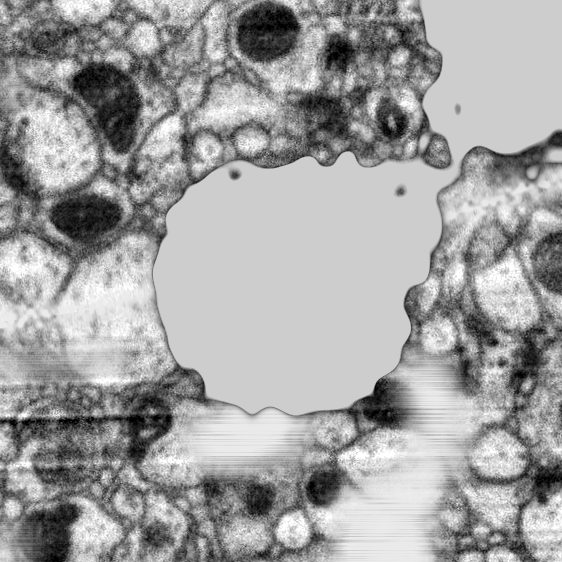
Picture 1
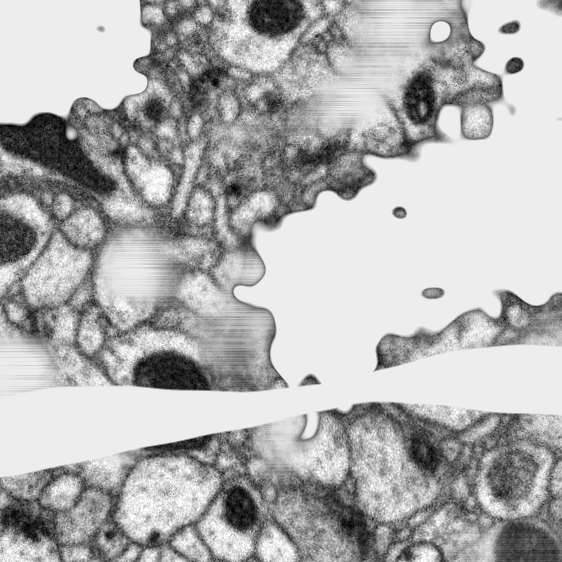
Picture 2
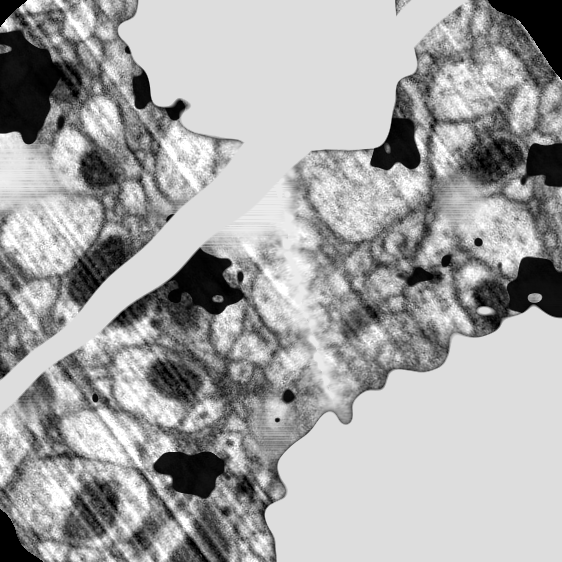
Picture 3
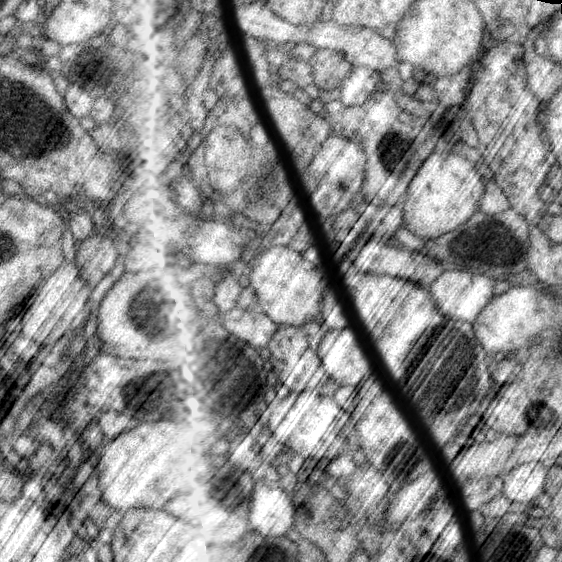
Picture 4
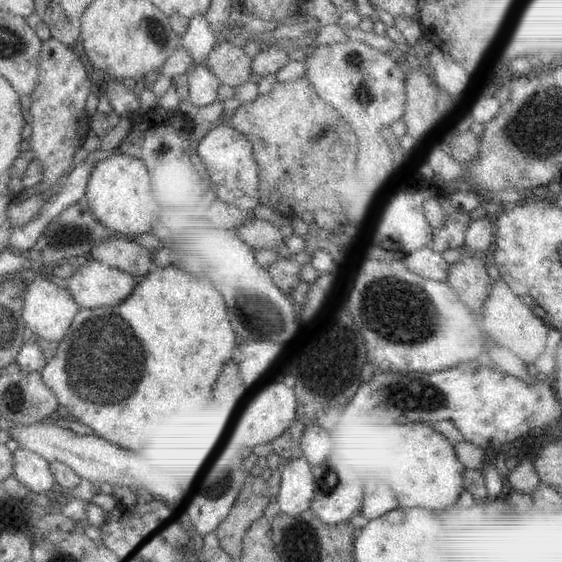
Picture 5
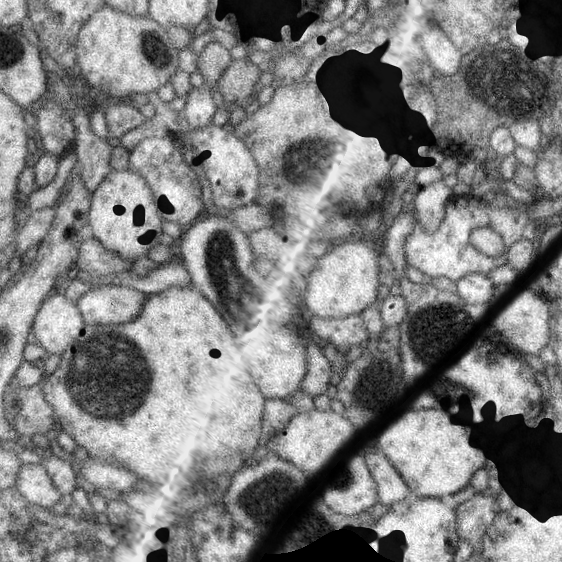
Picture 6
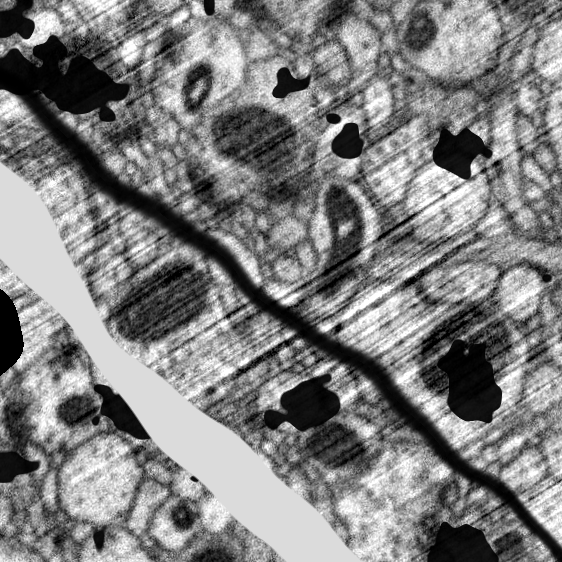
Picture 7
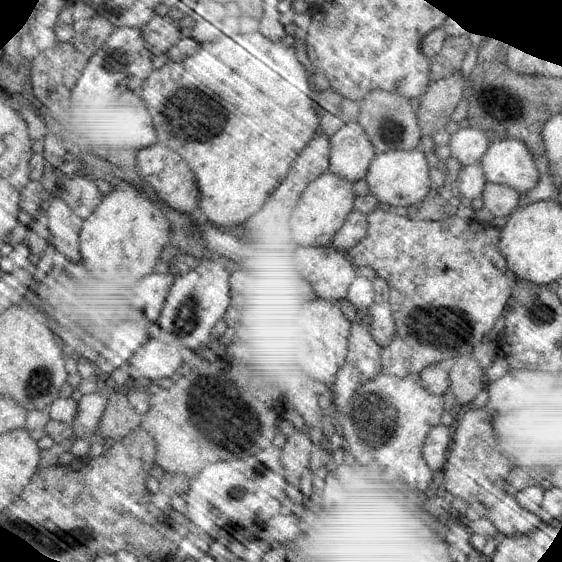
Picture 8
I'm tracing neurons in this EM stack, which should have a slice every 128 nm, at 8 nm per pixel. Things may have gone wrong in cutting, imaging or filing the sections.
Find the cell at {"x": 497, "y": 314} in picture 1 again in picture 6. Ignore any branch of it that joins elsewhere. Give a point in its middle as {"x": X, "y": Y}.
{"x": 521, "y": 315}

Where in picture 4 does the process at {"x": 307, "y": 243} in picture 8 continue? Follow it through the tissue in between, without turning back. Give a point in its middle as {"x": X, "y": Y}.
{"x": 346, "y": 356}

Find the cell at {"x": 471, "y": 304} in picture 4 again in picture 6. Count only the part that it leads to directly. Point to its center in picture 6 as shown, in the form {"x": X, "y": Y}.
{"x": 113, "y": 304}

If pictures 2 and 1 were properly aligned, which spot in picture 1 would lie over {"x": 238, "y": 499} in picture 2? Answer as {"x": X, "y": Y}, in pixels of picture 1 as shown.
{"x": 337, "y": 476}

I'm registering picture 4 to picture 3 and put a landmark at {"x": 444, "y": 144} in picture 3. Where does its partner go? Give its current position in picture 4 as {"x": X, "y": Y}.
{"x": 468, "y": 293}

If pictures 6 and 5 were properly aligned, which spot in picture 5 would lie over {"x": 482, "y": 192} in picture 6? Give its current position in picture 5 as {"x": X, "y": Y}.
{"x": 441, "y": 171}

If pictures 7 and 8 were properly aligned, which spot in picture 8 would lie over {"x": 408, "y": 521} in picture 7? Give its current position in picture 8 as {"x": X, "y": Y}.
{"x": 367, "y": 7}

